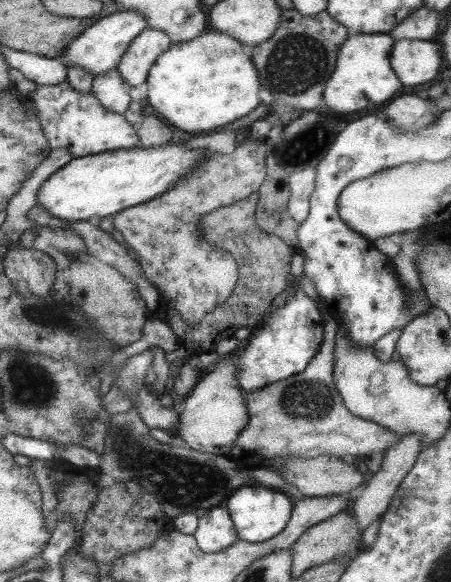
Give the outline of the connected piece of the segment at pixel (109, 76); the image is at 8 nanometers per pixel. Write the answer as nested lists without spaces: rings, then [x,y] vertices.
[[[113,69],[93,76],[90,92],[107,111],[125,115],[130,105],[130,89],[117,69]]]

